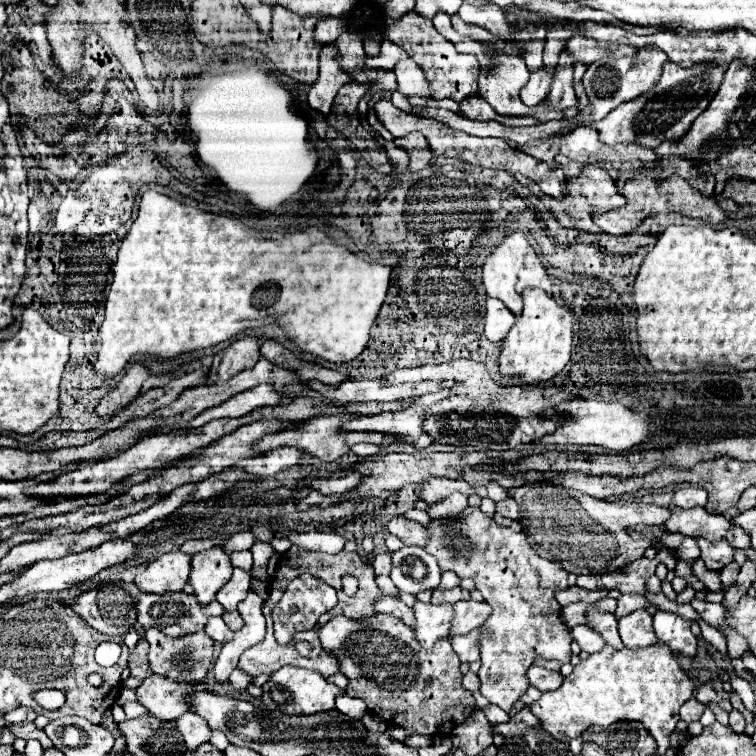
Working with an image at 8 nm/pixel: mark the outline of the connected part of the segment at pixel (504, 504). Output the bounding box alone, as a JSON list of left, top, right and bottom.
[496,498,522,520]

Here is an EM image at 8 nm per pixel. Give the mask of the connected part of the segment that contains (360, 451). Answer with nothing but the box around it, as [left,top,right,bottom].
[350,443,380,456]

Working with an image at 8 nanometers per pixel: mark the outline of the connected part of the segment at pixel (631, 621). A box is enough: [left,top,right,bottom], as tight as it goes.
[620,610,656,648]

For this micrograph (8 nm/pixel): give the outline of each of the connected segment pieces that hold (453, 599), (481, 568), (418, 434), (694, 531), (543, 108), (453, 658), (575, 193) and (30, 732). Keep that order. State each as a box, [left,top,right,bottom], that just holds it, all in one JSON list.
[[432,588,470,604],[426,508,572,712],[340,390,448,450],[666,508,754,562],[478,41,563,123],[320,614,478,736],[546,164,626,212],[10,722,52,748]]

